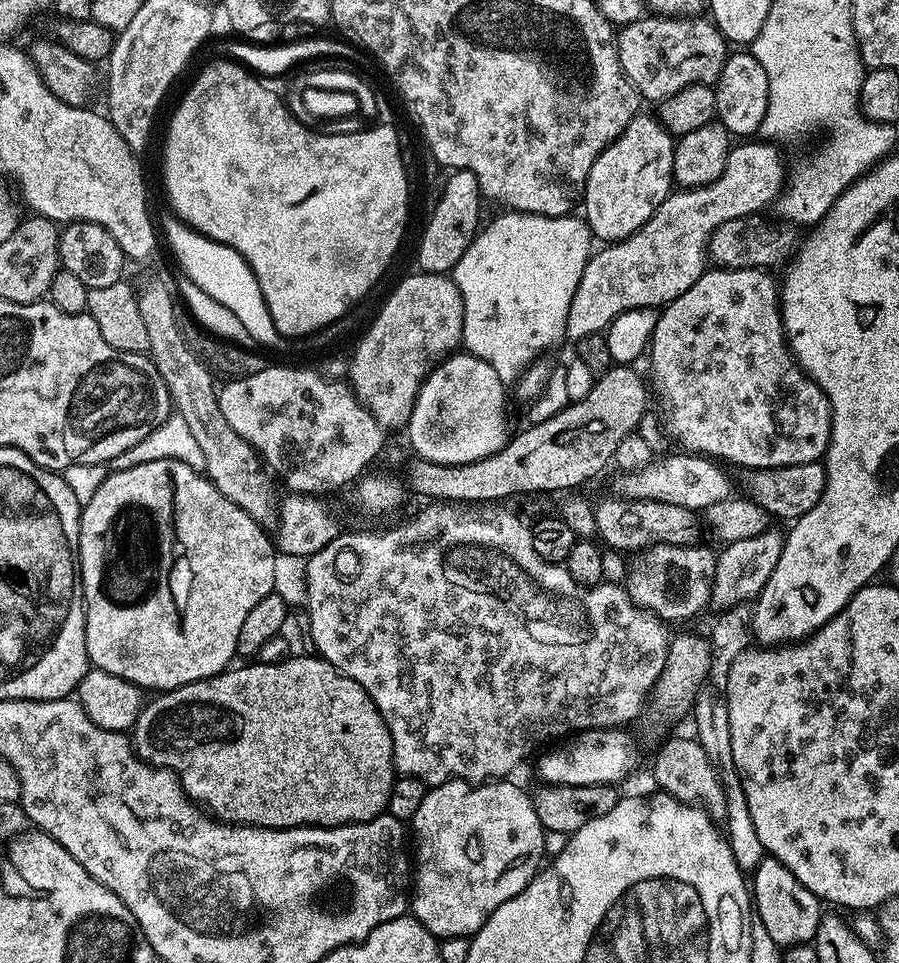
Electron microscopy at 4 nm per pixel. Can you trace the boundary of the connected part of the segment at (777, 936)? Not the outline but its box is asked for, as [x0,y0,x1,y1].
[750,858,822,946]

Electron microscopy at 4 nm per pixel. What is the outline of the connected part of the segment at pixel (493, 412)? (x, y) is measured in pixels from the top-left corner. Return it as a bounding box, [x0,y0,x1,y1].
[406,350,508,464]

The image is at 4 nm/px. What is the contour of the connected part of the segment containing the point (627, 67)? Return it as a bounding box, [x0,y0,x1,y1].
[616,14,730,102]

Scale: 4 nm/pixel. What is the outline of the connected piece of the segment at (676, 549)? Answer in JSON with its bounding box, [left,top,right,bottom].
[626,544,716,620]

